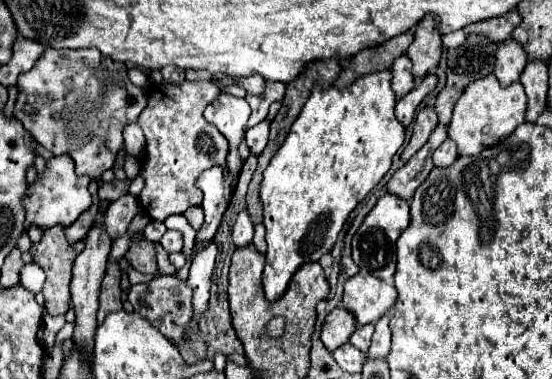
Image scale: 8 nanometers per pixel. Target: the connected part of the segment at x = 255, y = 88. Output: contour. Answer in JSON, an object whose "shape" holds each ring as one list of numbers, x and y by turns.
{"shape":[[241,77,237,79,237,85,253,95,261,95,265,91,265,81,261,81,259,77]]}

